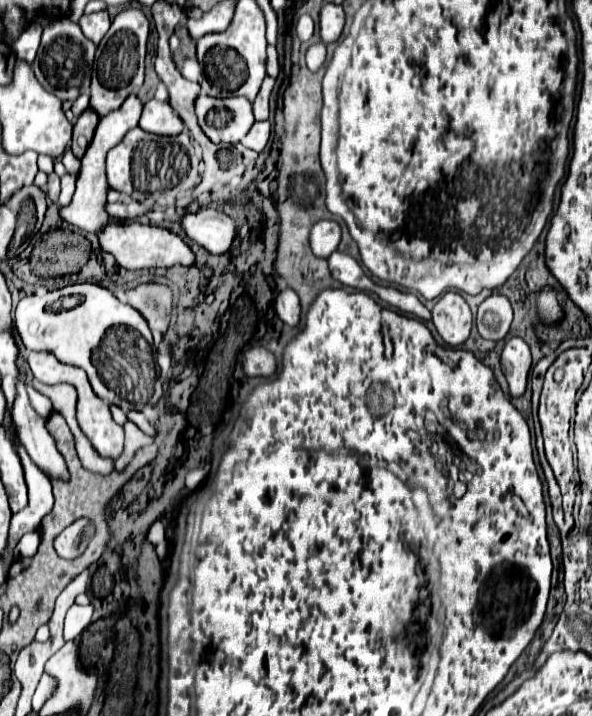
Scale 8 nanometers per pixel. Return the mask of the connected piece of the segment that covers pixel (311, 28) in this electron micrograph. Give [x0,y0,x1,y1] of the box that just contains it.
[297,14,315,42]

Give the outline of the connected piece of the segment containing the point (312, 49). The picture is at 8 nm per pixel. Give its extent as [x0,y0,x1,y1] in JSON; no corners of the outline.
[307,42,327,72]

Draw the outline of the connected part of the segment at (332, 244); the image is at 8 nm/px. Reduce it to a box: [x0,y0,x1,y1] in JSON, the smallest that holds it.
[311,220,341,258]

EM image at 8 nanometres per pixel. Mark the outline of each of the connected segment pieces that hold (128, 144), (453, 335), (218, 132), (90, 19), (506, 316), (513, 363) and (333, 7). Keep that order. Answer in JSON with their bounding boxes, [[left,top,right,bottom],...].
[[107,128,165,194],[433,292,474,346],[197,94,255,146],[79,8,109,44],[477,294,513,340],[501,338,531,396],[321,4,345,44]]

